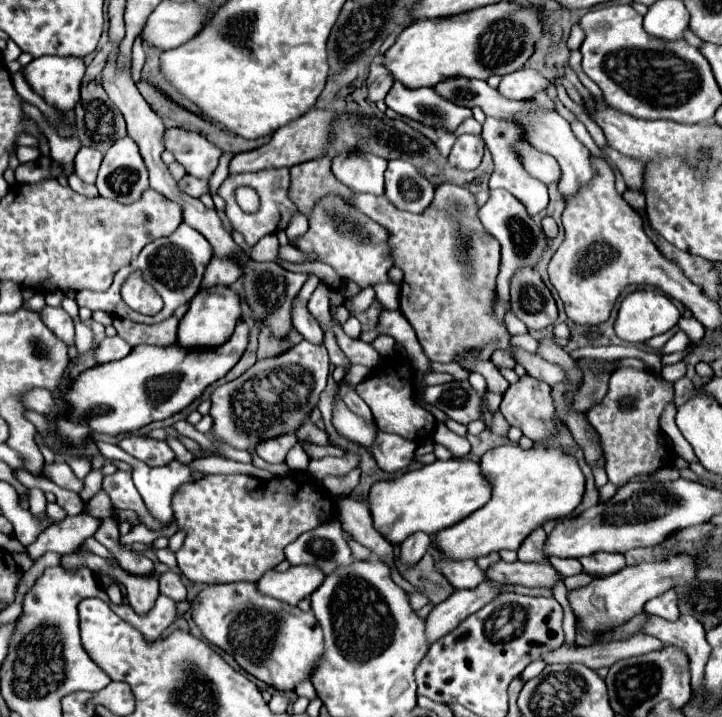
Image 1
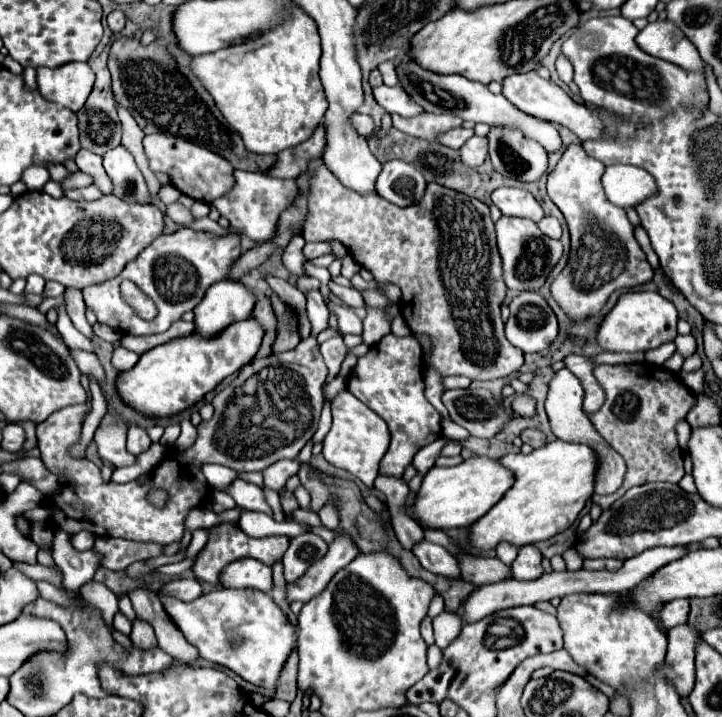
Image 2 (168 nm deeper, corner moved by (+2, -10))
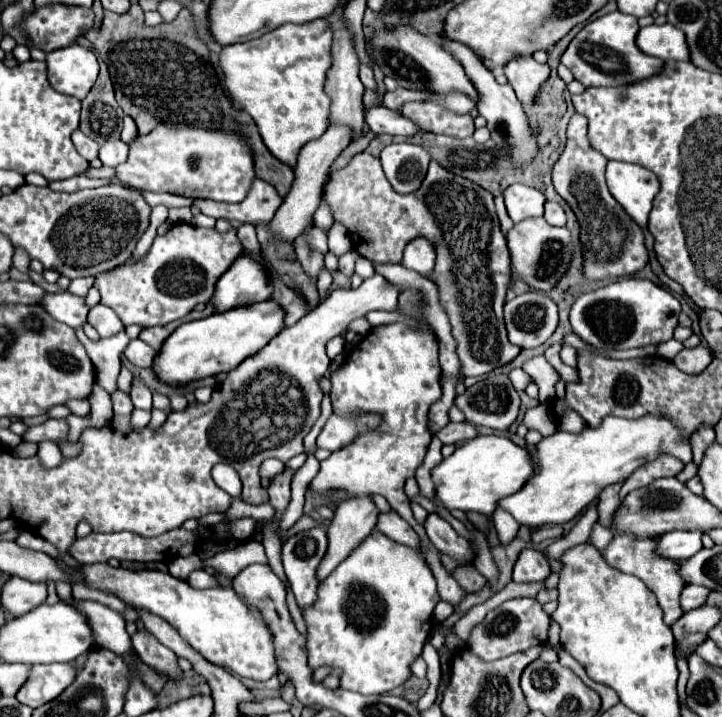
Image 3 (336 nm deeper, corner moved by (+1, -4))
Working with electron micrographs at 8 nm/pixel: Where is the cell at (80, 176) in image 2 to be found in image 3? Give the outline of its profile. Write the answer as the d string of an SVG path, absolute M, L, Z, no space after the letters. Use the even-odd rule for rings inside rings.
M155 126L149 134L139 136L131 148L127 164L119 164L115 168L115 178L131 188L143 188L153 192L171 192L181 194L187 198L211 198L221 202L239 202L245 198L251 180L255 178L253 172L253 156L251 150L247 150L247 144L239 134L227 134L223 130L195 130L195 128L167 128L167 126Z

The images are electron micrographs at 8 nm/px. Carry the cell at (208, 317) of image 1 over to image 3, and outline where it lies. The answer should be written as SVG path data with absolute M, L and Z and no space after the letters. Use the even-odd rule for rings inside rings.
M239 256L237 262L217 280L211 302L215 312L227 312L239 306L269 300L273 288L269 284L267 270L253 258Z

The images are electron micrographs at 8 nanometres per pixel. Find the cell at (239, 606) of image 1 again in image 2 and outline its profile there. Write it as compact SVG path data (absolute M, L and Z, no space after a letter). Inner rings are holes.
M220 588L202 594L194 602L182 602L158 592L158 598L180 628L184 638L198 648L200 656L212 664L226 666L246 682L274 690L278 674L296 646L296 628L288 622L286 614L274 604L270 594L252 588Z

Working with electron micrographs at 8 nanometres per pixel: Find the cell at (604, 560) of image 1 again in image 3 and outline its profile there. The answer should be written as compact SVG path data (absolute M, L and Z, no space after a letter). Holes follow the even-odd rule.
M615 536L611 540L611 544L601 550L601 556L605 558L605 562L617 570L623 570L625 574L633 574L637 578L643 578L645 586L649 590L653 590L653 594L657 596L657 602L659 606L663 608L663 614L665 614L665 622L667 624L673 624L681 614L681 606L679 606L679 594L685 586L683 578L679 578L679 560L665 560L665 558L659 558L655 554L655 546L657 546L657 540L633 540L629 536Z

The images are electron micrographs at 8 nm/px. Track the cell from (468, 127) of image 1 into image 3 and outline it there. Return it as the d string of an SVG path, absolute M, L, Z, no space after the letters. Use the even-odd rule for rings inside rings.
M409 102L403 106L401 114L413 120L421 130L427 130L431 134L469 138L475 132L473 118L469 114L451 114L449 110L443 110L433 102Z

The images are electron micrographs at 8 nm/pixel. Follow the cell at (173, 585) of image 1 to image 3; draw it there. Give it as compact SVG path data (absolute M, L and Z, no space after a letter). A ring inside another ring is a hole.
M201 568L201 570L193 570L193 572L189 574L187 584L189 584L191 588L213 588L213 586L217 586L217 580L215 580L213 574L209 574L207 570Z

